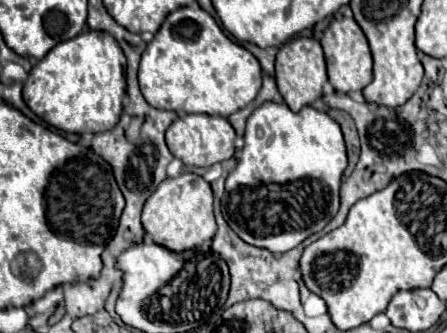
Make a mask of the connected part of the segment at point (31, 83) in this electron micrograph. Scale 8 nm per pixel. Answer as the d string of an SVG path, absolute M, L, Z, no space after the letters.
M89 31L77 35L69 41L57 43L31 71L27 81L23 83L23 99L29 109L49 125L65 131L65 133L99 133L109 131L117 125L121 115L121 99L125 95L125 55L117 41L105 31Z

